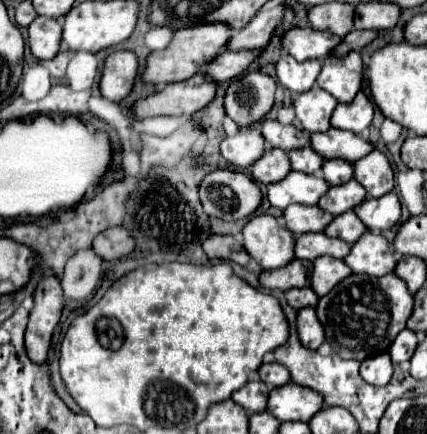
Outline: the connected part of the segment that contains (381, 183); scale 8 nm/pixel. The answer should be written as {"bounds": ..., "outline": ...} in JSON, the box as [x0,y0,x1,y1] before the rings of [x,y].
{"bounds":[354,150,394,198],"outline":[[[378,150],[370,152],[366,158],[354,164],[354,178],[374,198],[384,196],[394,188],[394,170],[388,158]]]}

